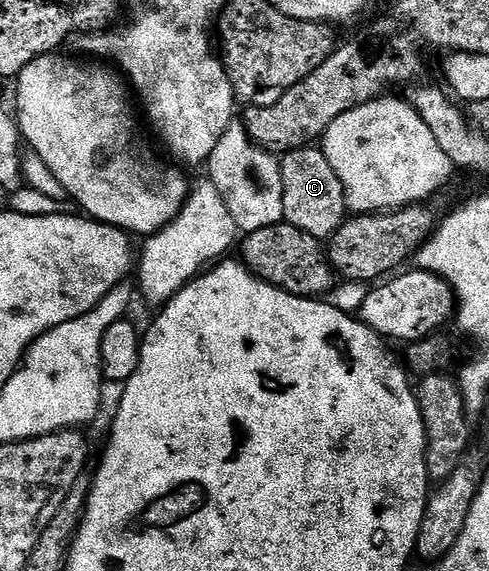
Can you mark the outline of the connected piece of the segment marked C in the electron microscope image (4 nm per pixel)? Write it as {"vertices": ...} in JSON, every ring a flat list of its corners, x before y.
{"vertices":[[308,145,292,149,280,158,280,165,284,222,319,240,328,240,343,225,349,210,344,185,325,158,322,148]]}

